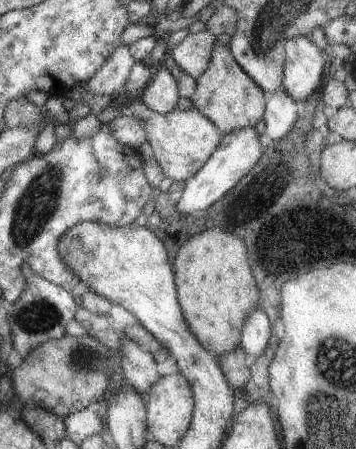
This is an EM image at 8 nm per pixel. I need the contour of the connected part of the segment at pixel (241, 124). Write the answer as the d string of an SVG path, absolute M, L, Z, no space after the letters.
M216 42L206 70L196 79L197 85L191 96L193 108L199 110L223 134L254 127L263 118L266 102L264 91L240 68L226 45Z

